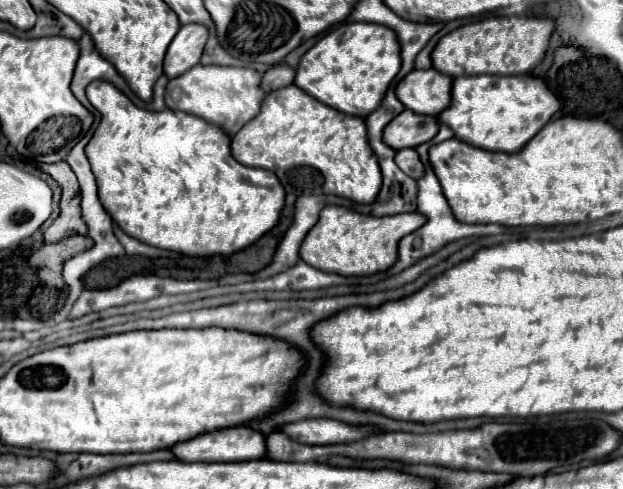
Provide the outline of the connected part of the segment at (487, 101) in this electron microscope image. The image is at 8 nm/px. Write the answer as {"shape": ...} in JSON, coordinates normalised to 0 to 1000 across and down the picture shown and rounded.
{"shape":[[[754,153],[735,157],[726,174],[722,223],[703,243],[716,252],[738,288],[783,309],[835,309],[899,223],[899,207],[876,170],[854,153]]]}

